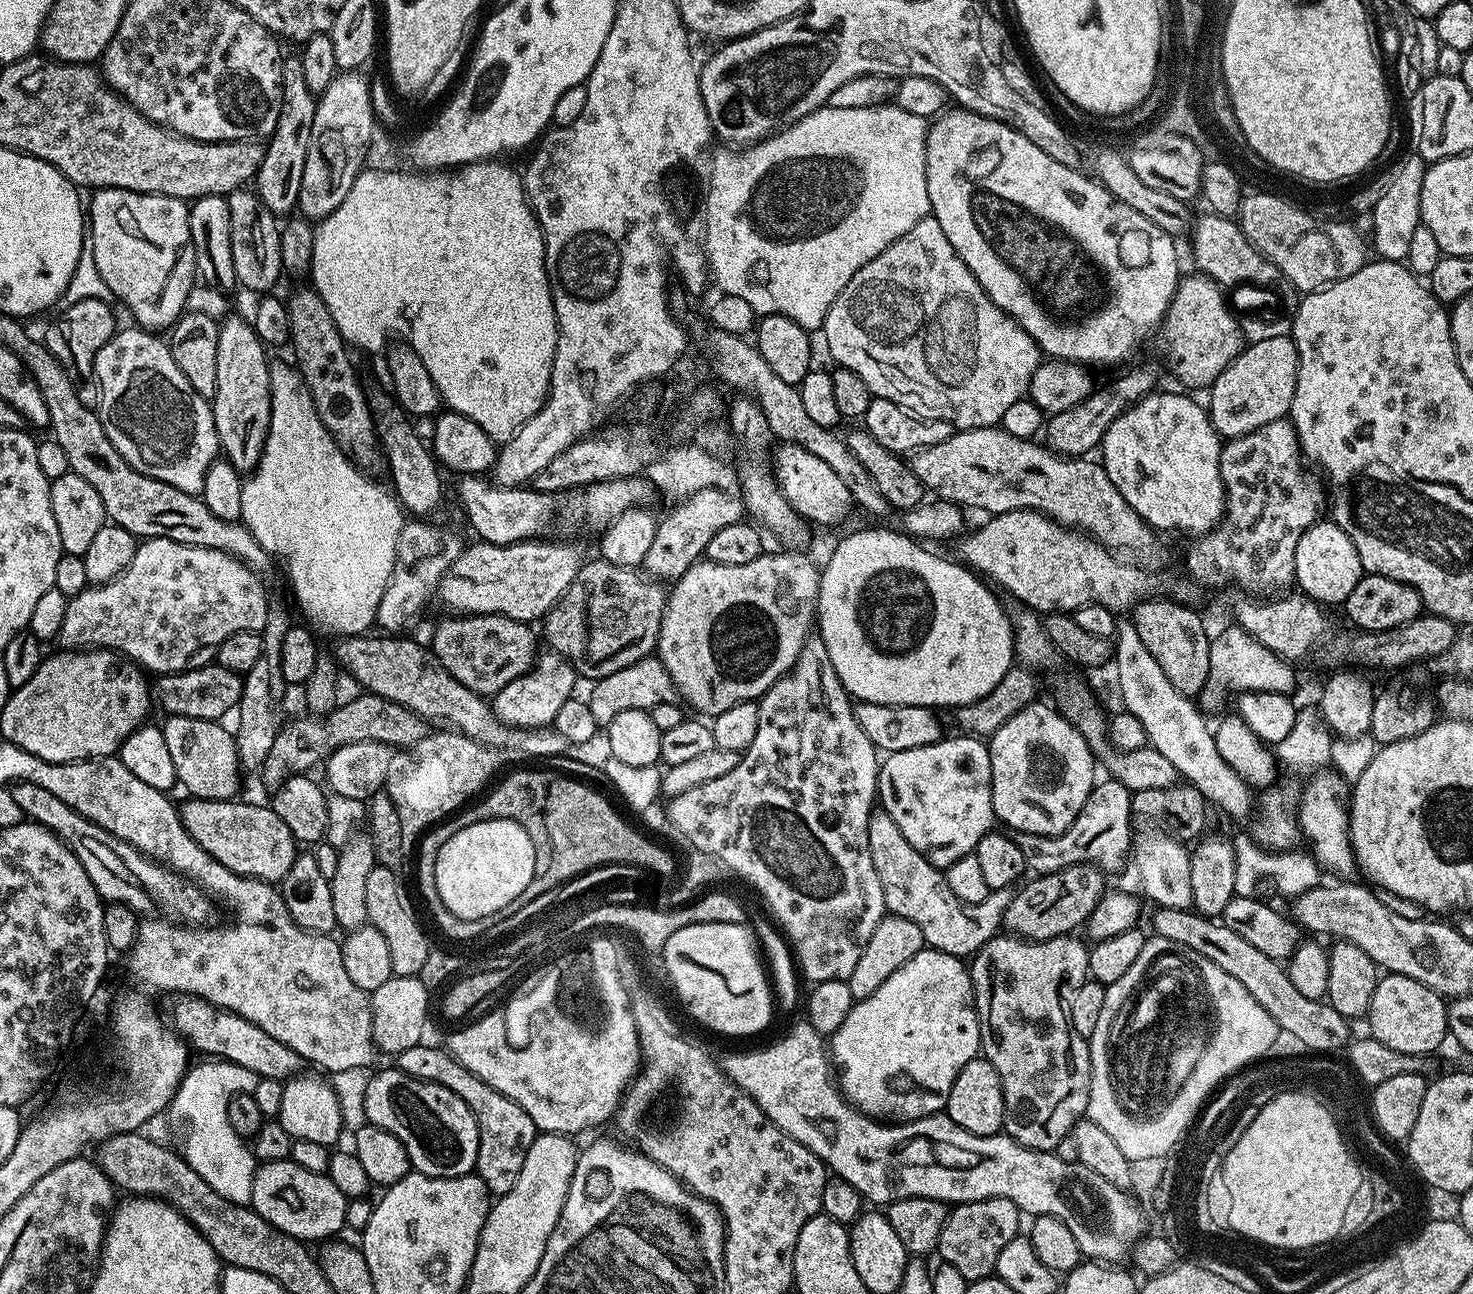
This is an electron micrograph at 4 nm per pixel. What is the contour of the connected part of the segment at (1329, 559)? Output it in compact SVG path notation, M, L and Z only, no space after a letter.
M1317 519L1298 538L1294 580L1297 585L1300 583L1299 591L1310 599L1324 606L1343 605L1344 600L1350 598L1350 590L1358 586L1363 575L1365 570L1358 558L1358 550L1354 550L1354 542L1350 542L1348 535L1337 524L1333 524L1331 519Z

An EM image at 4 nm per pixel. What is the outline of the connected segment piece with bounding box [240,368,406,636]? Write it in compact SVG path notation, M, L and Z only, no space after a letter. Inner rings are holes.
M275 369L267 436L260 460L249 475L253 476L242 483L240 520L269 556L277 561L284 560L297 602L340 636L359 636L375 625L376 607L384 587L392 579L398 538L406 523L395 495L385 485L384 489L378 481L371 480L360 468L363 467L353 463L324 429L299 371Z

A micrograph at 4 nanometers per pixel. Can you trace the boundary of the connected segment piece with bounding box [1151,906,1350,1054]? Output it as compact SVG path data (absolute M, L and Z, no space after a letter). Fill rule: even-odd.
M1156 906L1151 910L1151 931L1155 935L1170 938L1170 942L1178 942L1181 949L1198 950L1202 958L1210 958L1210 962L1226 970L1230 978L1238 978L1238 982L1246 986L1250 998L1254 998L1254 1002L1258 1002L1258 1006L1262 1006L1262 1010L1266 1010L1266 1014L1274 1018L1281 1033L1289 1032L1298 1043L1308 1047L1305 1049L1316 1054L1333 1053L1334 1048L1341 1049L1348 1042L1349 1021L1345 1016L1338 1014L1338 1010L1334 1010L1331 1004L1324 1000L1304 997L1294 986L1294 982L1290 982L1288 969L1281 961L1266 958L1262 950L1257 950L1255 946L1250 946L1250 942L1246 942L1246 938L1234 934L1230 926L1226 926L1219 919L1201 916L1199 912L1187 908Z

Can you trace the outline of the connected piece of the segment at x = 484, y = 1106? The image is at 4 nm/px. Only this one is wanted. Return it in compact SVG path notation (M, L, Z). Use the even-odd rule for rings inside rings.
M421 1042L410 1046L410 1050L395 1053L394 1060L395 1067L410 1078L446 1086L446 1090L458 1094L462 1102L466 1102L466 1106L474 1114L476 1125L480 1128L475 1175L480 1176L482 1182L486 1182L493 1197L499 1198L514 1190L514 1182L518 1182L518 1174L522 1170L522 1162L526 1162L526 1154L538 1135L538 1129L534 1126L530 1114L526 1114L526 1110L522 1110L518 1102L506 1098L506 1094L494 1090L494 1086L486 1086L482 1078L470 1074L466 1066L459 1064L441 1047L431 1048L428 1042Z

